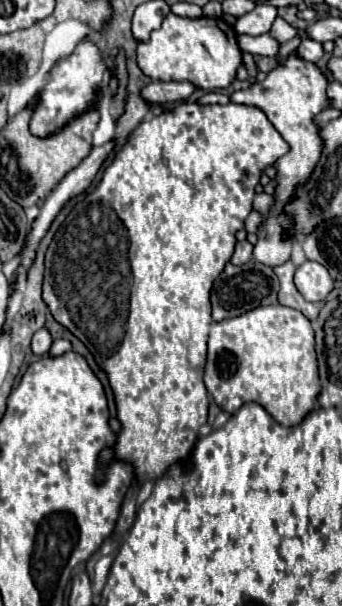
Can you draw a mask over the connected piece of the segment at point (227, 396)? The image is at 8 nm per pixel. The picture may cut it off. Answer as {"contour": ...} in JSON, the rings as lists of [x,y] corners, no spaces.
{"contour":[[[267,305],[213,323],[205,387],[225,413],[235,413],[243,403],[259,403],[279,425],[299,425],[315,407],[315,399],[321,391],[315,337],[309,319],[297,309]]]}

